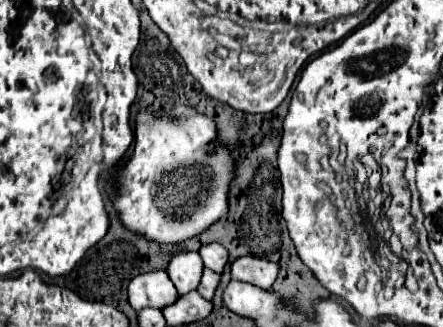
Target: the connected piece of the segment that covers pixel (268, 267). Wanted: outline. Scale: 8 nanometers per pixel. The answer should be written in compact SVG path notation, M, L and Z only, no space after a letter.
M240 257L232 263L232 279L270 289L278 277L278 265L260 257Z

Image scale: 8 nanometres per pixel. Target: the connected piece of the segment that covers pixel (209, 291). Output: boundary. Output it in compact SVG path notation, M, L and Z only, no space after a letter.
M204 269L202 281L200 281L200 285L198 285L198 293L200 293L204 299L210 301L210 299L214 297L214 291L216 291L218 283L220 283L220 275L218 275L218 273L212 273L210 269Z

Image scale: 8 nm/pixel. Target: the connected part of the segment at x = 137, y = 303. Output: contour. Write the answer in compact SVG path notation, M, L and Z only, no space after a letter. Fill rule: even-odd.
M152 271L152 273L142 273L132 279L128 287L128 297L130 297L130 305L136 311L140 311L146 307L164 309L176 303L176 297L180 295L176 287L172 285L166 271Z

